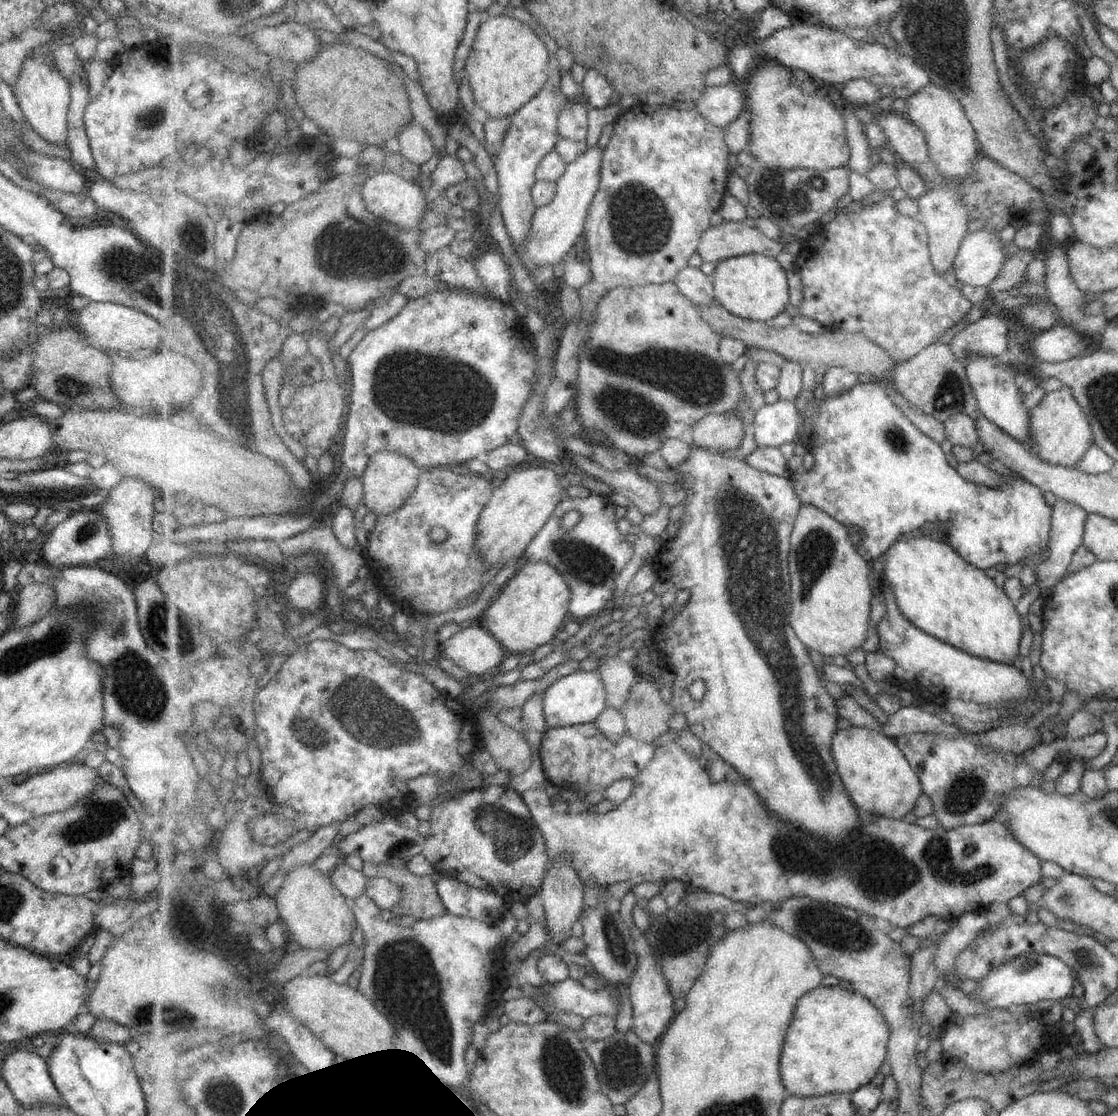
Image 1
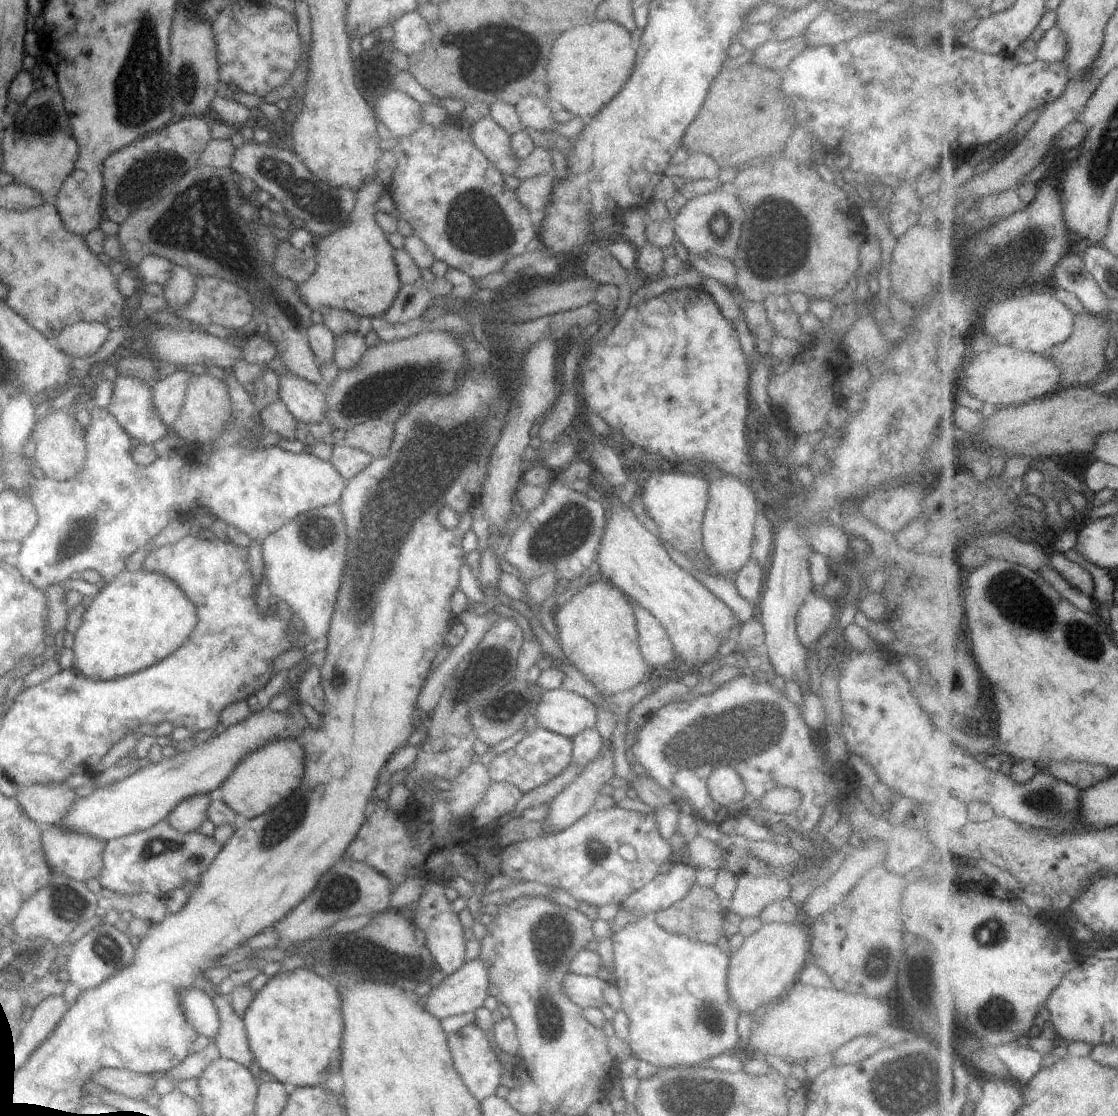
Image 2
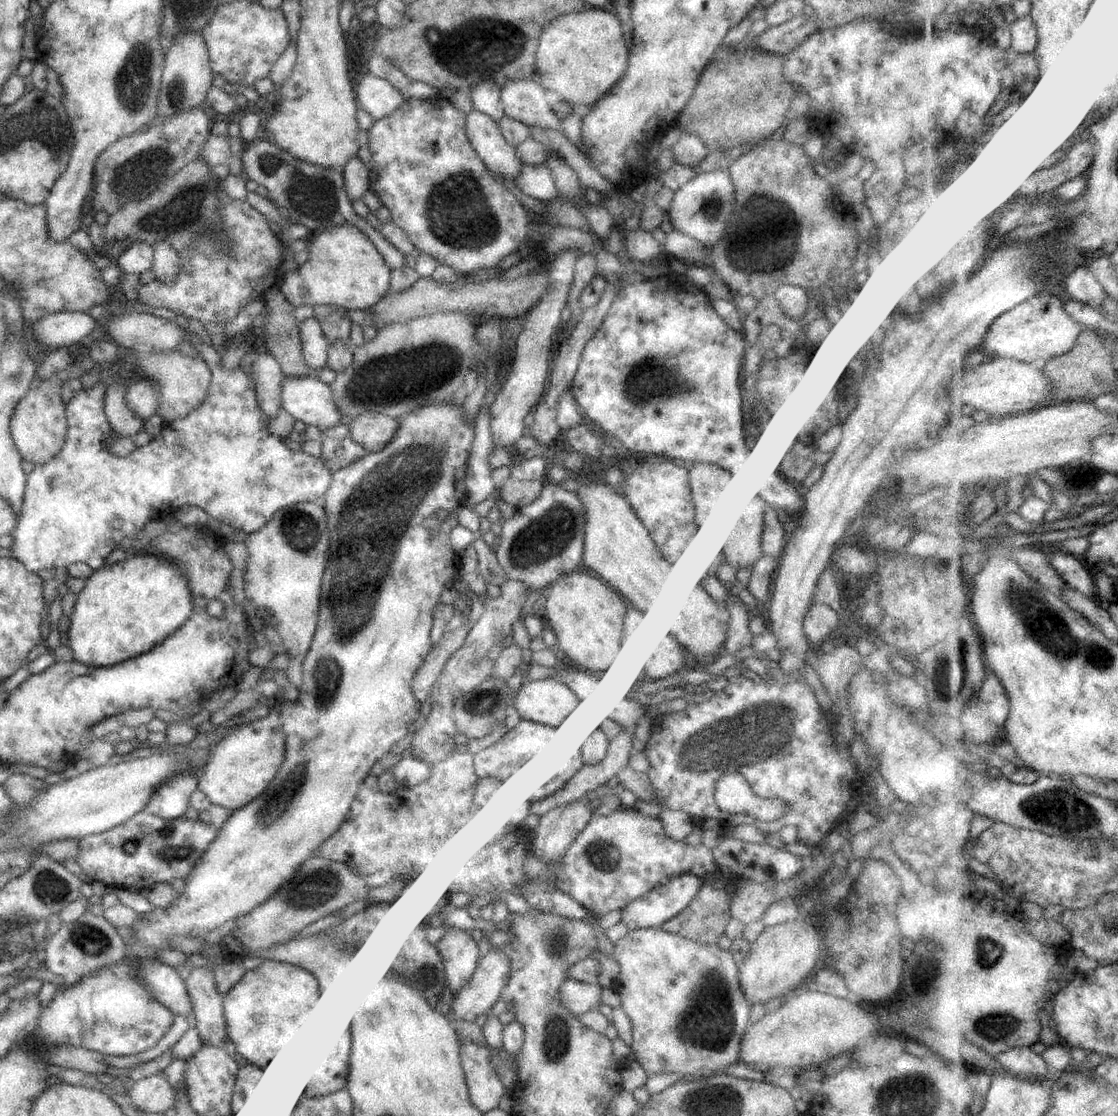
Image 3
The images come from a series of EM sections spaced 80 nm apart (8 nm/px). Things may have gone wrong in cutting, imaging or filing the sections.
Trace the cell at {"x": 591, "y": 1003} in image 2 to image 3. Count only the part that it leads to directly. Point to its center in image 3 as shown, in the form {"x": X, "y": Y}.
{"x": 577, "y": 998}

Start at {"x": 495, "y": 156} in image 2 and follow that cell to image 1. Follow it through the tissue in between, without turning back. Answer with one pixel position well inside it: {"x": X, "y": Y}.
{"x": 557, "y": 230}

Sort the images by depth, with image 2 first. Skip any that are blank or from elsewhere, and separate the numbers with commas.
2, 3, 1

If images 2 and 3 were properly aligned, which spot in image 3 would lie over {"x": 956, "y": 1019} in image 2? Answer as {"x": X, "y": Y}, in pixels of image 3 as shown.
{"x": 967, "y": 1028}

